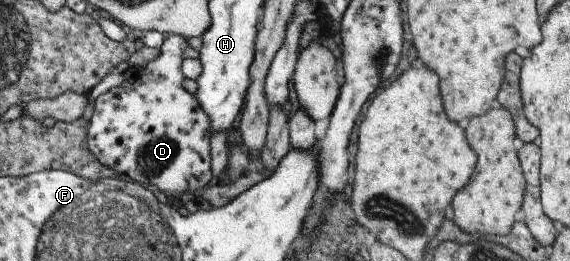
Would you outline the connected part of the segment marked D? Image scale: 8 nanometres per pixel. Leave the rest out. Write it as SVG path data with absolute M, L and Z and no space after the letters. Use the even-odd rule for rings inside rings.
M174 33L165 35L155 59L145 66L129 67L123 84L109 89L92 101L93 114L89 117L86 131L87 149L101 165L113 169L116 175L141 184L153 194L161 191L166 196L182 197L192 194L195 189L205 188L213 177L209 155L209 119L199 107L195 95L188 93L181 85L185 77L179 65L185 47L186 37Z

